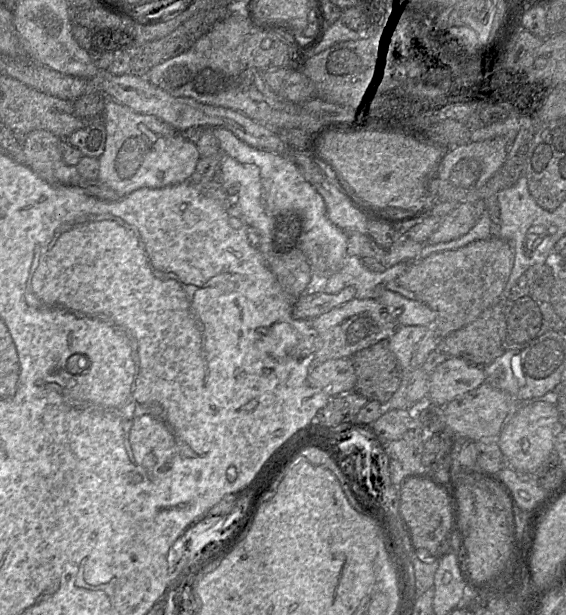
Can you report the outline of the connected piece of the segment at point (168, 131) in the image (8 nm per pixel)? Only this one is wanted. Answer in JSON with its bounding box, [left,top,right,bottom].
[98,97,200,196]

